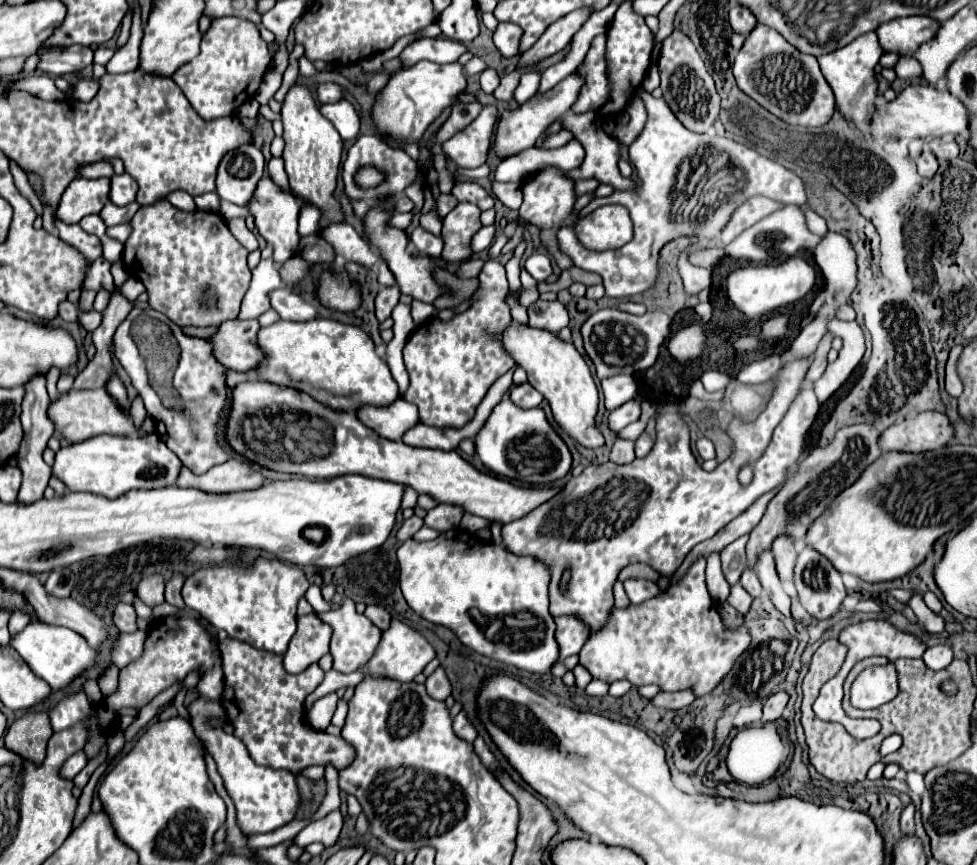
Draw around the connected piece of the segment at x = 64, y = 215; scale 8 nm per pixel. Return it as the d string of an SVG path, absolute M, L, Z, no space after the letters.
M79 178L69 184L57 208L57 218L65 224L77 224L83 216L99 214L109 200L109 180L107 178Z

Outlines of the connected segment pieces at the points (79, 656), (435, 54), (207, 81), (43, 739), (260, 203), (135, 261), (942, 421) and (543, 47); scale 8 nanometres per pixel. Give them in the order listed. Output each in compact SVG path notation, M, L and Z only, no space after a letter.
M31 620L23 632L19 632L11 638L9 644L19 652L19 656L29 664L29 668L41 680L45 680L51 688L67 686L85 668L93 666L95 658L97 658L95 650L89 648L89 644L85 644L85 638L81 634L77 634L69 628L45 624L45 622L39 622L39 620Z
M437 36L437 38L421 38L413 44L409 44L401 54L401 70L417 64L419 60L431 60L431 62L457 62L457 58L467 52L467 48L459 42L453 42L445 36Z
M215 18L209 32L203 36L199 56L189 64L183 64L171 78L183 90L197 114L205 120L213 120L219 116L231 116L237 106L255 96L269 64L269 46L253 22Z
M25 712L17 718L5 736L5 746L27 760L41 764L45 760L47 740L51 738L53 730L49 724L49 716L45 712Z
M265 176L255 192L255 198L251 200L251 214L255 216L255 226L261 232L261 236L265 236L265 240L273 246L273 260L277 264L283 264L285 260L289 260L299 244L299 234L297 234L297 218L299 218L299 202L285 190L281 190L277 184L273 184L273 180L269 176Z
M159 200L157 204L141 206L131 220L133 232L125 242L123 262L125 270L137 276L149 294L149 306L179 326L215 326L223 320L237 318L241 300L249 288L251 272L247 266L247 250L235 240L229 232L225 218L215 212L195 210L183 212L169 204L167 200Z
M921 412L915 418L907 418L901 424L889 426L881 438L881 450L903 452L927 452L945 446L953 438L953 428L941 412Z
M589 8L575 10L569 16L557 20L555 24L551 24L547 28L547 32L537 40L537 44L533 48L529 48L525 52L525 56L521 54L517 68L519 70L529 68L529 66L533 66L533 64L537 64L537 62L541 62L541 60L545 60L545 58L561 52L571 42L573 34L585 24L585 20L589 18L589 14L591 14Z

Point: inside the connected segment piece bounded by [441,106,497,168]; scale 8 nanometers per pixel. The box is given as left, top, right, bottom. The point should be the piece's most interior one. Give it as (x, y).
(469, 148)

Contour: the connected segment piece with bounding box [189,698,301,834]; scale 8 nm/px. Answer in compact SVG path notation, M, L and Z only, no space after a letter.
M199 698L189 706L189 712L193 718L191 724L193 724L195 734L207 744L213 760L217 762L217 772L223 778L223 786L235 804L237 826L241 828L241 832L243 834L261 834L261 832L273 832L273 830L289 824L295 818L295 812L301 804L295 776L287 770L273 770L273 768L255 764L241 740L225 734L223 730L209 728L207 720L211 716L221 716L225 720L221 702Z

